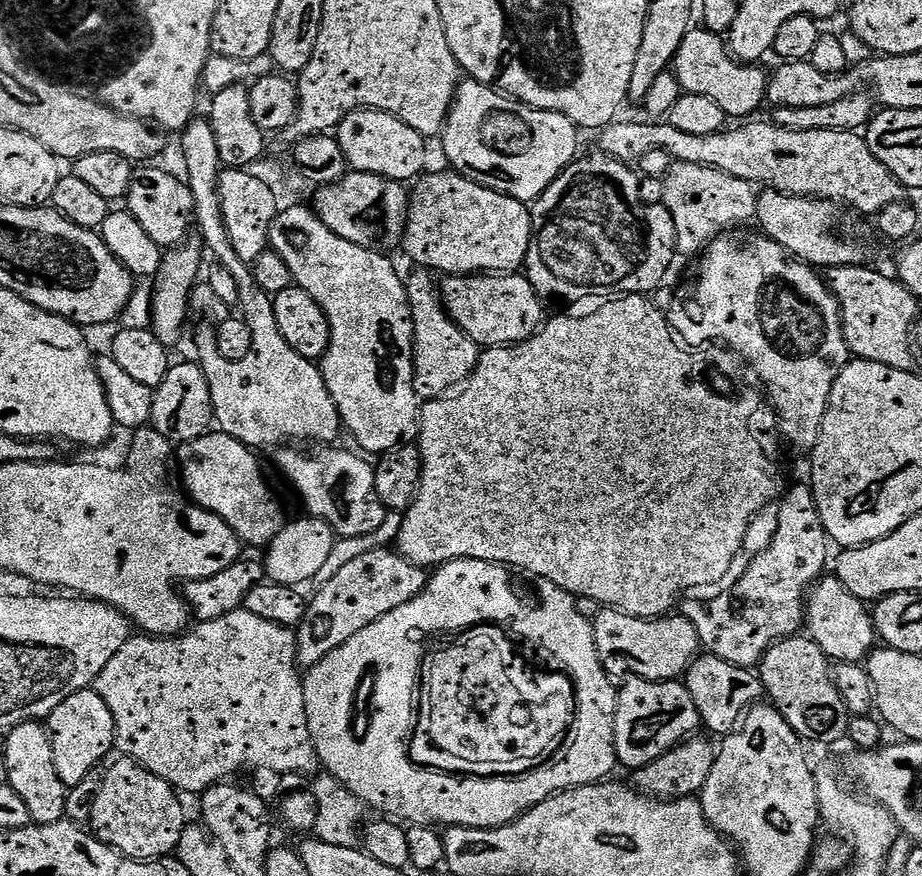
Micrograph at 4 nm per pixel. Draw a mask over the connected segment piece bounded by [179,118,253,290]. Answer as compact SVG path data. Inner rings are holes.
M193 118L188 127L183 129L179 137L180 148L184 151L184 168L188 171L186 183L192 192L196 215L195 225L199 228L199 237L203 241L203 247L216 259L219 267L230 270L234 280L238 282L240 289L248 288L253 283L252 269L245 260L234 254L234 242L230 242L230 234L226 230L226 222L222 218L222 202L220 201L220 174L222 165L218 154L218 142L214 138L212 125L204 118Z

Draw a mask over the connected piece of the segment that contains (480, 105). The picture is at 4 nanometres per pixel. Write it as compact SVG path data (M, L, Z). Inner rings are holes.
M468 78L456 89L442 141L451 171L531 205L577 159L576 132L576 123L560 112L532 108Z

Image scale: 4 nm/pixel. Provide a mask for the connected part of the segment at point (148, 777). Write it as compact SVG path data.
M117 759L116 765L108 768L106 778L99 781L96 797L92 800L91 831L111 848L117 848L122 856L129 860L163 860L171 857L180 845L180 839L186 827L181 797L175 788L150 770L146 770L137 760Z

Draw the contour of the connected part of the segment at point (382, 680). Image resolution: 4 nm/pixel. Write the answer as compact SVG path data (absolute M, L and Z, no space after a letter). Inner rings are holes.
M449 560L447 564L439 565L439 567L429 575L428 584L422 590L422 594L418 594L410 602L398 606L398 610L390 610L390 614L378 618L378 622L370 622L370 626L366 626L366 630L358 630L358 634L354 634L354 638L350 638L350 642L338 646L338 650L334 650L330 654L326 654L326 658L322 658L322 662L315 664L307 675L303 677L306 716L309 719L310 734L315 748L315 759L319 761L320 764L321 762L324 763L323 771L327 773L327 775L338 778L338 780L342 782L348 790L355 794L356 797L363 801L369 809L377 808L377 810L380 811L377 813L383 814L388 818L395 818L400 822L407 822L409 825L430 824L433 826L440 826L440 823L444 823L444 826L459 826L461 828L501 828L502 826L506 826L510 822L517 820L523 812L530 811L538 802L542 802L551 796L556 796L560 792L565 792L568 788L577 787L576 776L580 776L580 772L560 772L560 770L578 770L576 726L570 726L572 708L578 708L578 690L576 690L576 686L580 684L580 700L584 700L584 708L588 708L588 704L616 704L618 688L617 685L612 685L612 680L608 677L607 670L604 669L607 667L605 661L601 660L600 655L598 654L598 646L596 645L594 630L592 629L593 621L587 620L579 612L577 597L571 596L569 592L562 590L558 586L554 586L554 582L550 582L549 580L540 580L539 583L537 583L536 596L519 596L519 594L516 593L515 586L512 585L511 575L513 576L513 573L502 564L491 564L485 560ZM436 628L440 628L440 640L434 644L434 648L432 648L430 652L426 652L426 660L423 660L423 662L430 662L430 666L428 666L426 688L422 688L422 722L416 722L416 720L414 720L414 730L412 730L412 688L416 688L416 660L420 660L424 636L428 636L428 632L436 632ZM554 652L556 652L556 656L560 656L560 660L564 660L564 664L568 664L568 668L572 668L572 678L560 678L560 676L552 676L552 674L550 674L552 670L546 668L546 666L552 662ZM404 752L412 752L412 764L408 764L408 756L404 756Z

